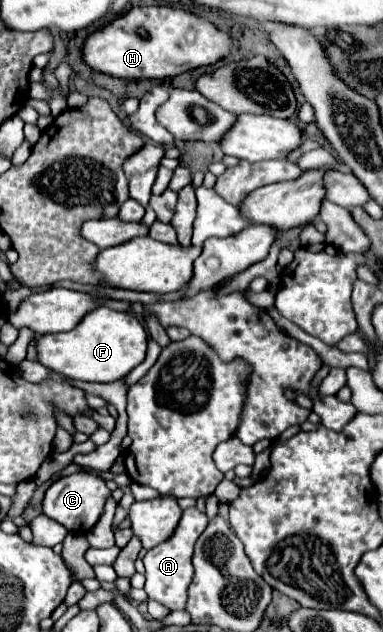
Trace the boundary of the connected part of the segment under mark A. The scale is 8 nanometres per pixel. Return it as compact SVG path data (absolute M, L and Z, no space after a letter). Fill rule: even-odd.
M189 507L183 511L183 517L179 521L179 527L175 529L175 533L171 535L171 539L167 539L165 543L153 547L151 551L147 551L147 555L143 557L145 563L145 591L149 595L149 599L155 599L159 603L163 603L165 607L173 609L185 609L187 603L187 587L193 579L193 565L191 565L191 555L193 555L193 545L199 539L199 535L205 531L207 527L207 517L205 513L201 513L197 507Z

